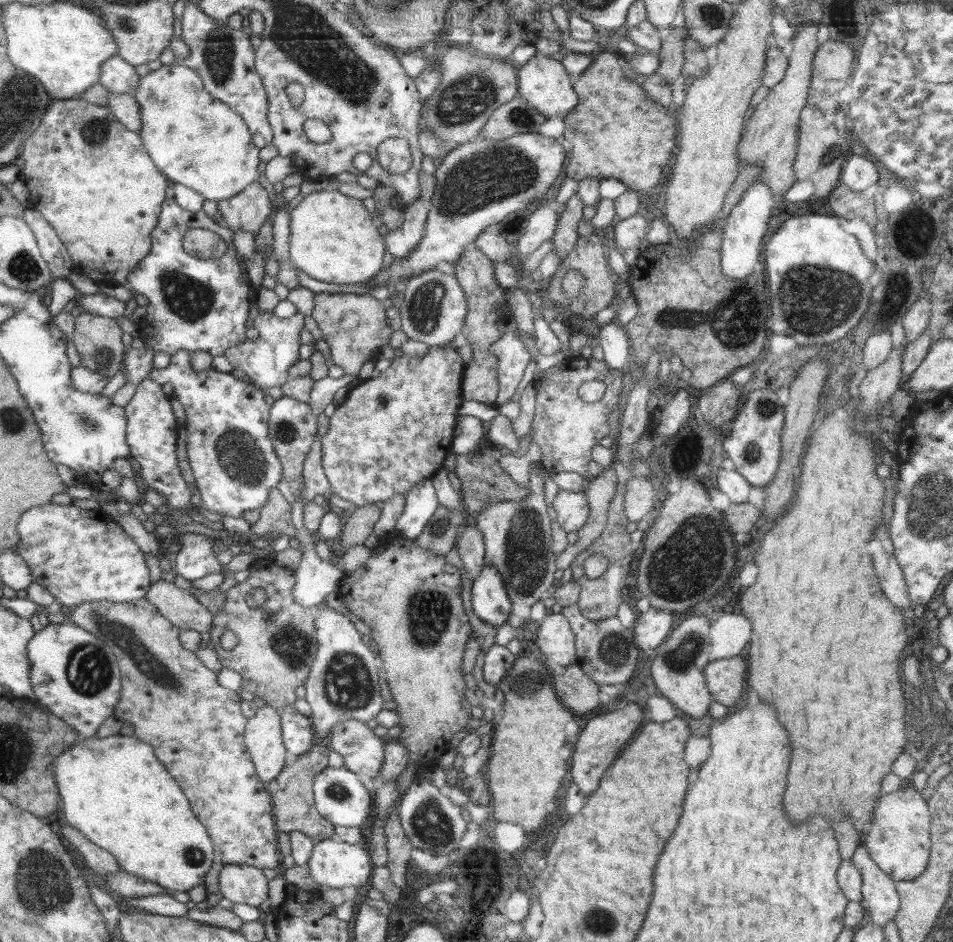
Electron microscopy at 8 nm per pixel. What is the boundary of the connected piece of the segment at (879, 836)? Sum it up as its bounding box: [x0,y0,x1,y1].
[864,784,931,881]

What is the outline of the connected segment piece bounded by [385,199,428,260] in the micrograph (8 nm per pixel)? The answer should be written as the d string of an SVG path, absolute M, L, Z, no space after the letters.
M420 199L404 207L403 213L405 221L402 226L388 231L385 236L387 258L390 260L406 259L422 242L425 233L428 208Z

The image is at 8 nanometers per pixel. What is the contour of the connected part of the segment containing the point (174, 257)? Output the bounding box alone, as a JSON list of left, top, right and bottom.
[123,198,252,384]

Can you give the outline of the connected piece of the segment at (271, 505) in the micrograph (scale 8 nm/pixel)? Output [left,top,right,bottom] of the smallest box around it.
[251,487,296,539]

